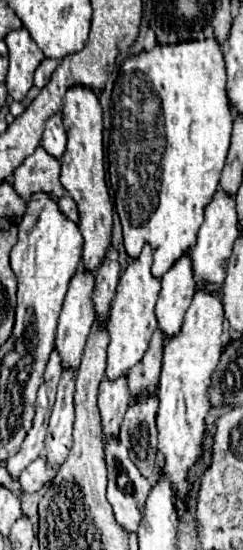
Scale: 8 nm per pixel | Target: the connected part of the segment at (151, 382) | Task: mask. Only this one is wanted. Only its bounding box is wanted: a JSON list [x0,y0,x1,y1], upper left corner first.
[128,329,164,403]

